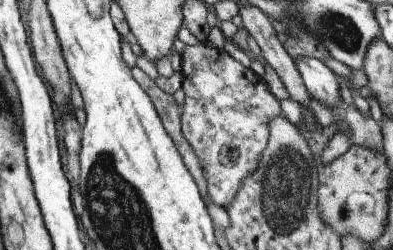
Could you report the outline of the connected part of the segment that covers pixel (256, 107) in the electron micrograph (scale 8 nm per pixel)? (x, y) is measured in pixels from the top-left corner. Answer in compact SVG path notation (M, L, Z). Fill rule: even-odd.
M209 42L195 46L182 46L182 88L185 102L181 108L180 120L184 138L189 142L201 164L208 183L208 196L216 205L227 210L234 202L242 183L257 170L262 153L270 138L270 123L283 114L280 102L268 89L264 80L255 75L249 67L236 62L224 50L217 50Z

